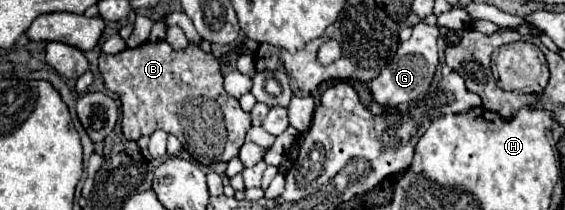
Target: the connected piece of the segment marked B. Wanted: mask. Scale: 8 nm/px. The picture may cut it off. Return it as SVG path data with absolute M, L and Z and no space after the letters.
M165 40L145 42L137 48L127 48L119 54L111 54L111 56L101 54L99 70L105 80L107 90L115 92L121 100L121 110L123 110L121 128L127 140L139 140L139 136L151 134L161 128L177 136L183 148L201 164L229 162L233 156L239 154L245 132L251 128L251 116L249 112L241 110L237 98L229 96L223 90L219 60L213 54L203 52L197 44L189 44L185 50L175 52Z

